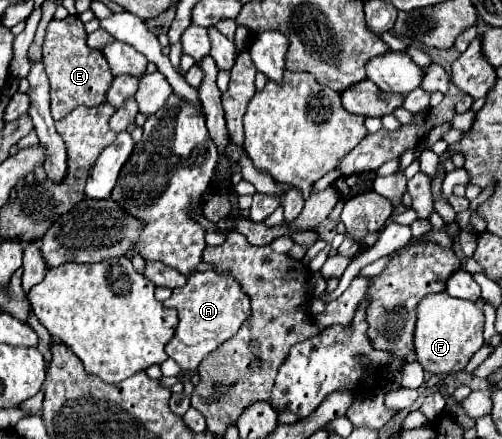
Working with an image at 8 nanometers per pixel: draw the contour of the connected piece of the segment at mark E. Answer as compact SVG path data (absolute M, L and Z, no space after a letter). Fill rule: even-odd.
M67 17L61 21L51 19L49 21L47 33L45 33L45 43L43 43L43 65L45 65L45 73L49 77L49 83L51 83L51 115L55 121L63 119L79 105L95 107L95 105L101 105L105 101L105 93L107 93L107 87L111 87L113 75L107 67L103 53L99 49L87 47L87 31L85 31L85 25L79 17Z

